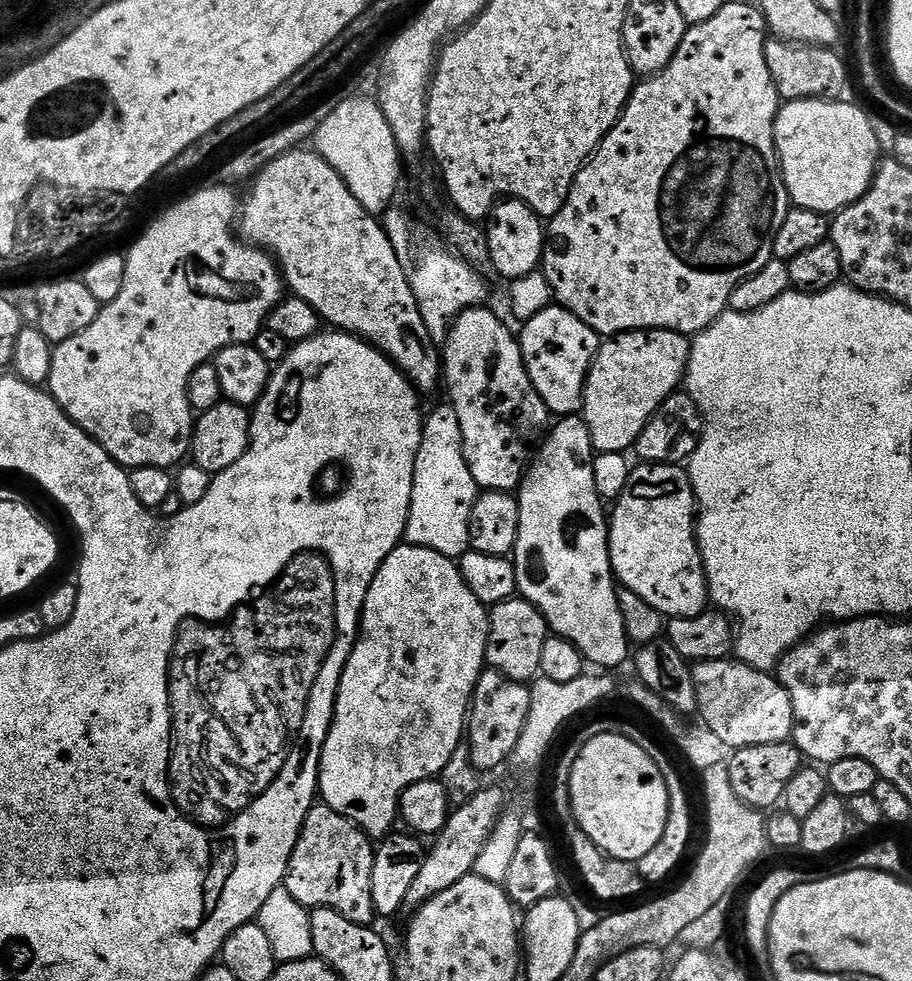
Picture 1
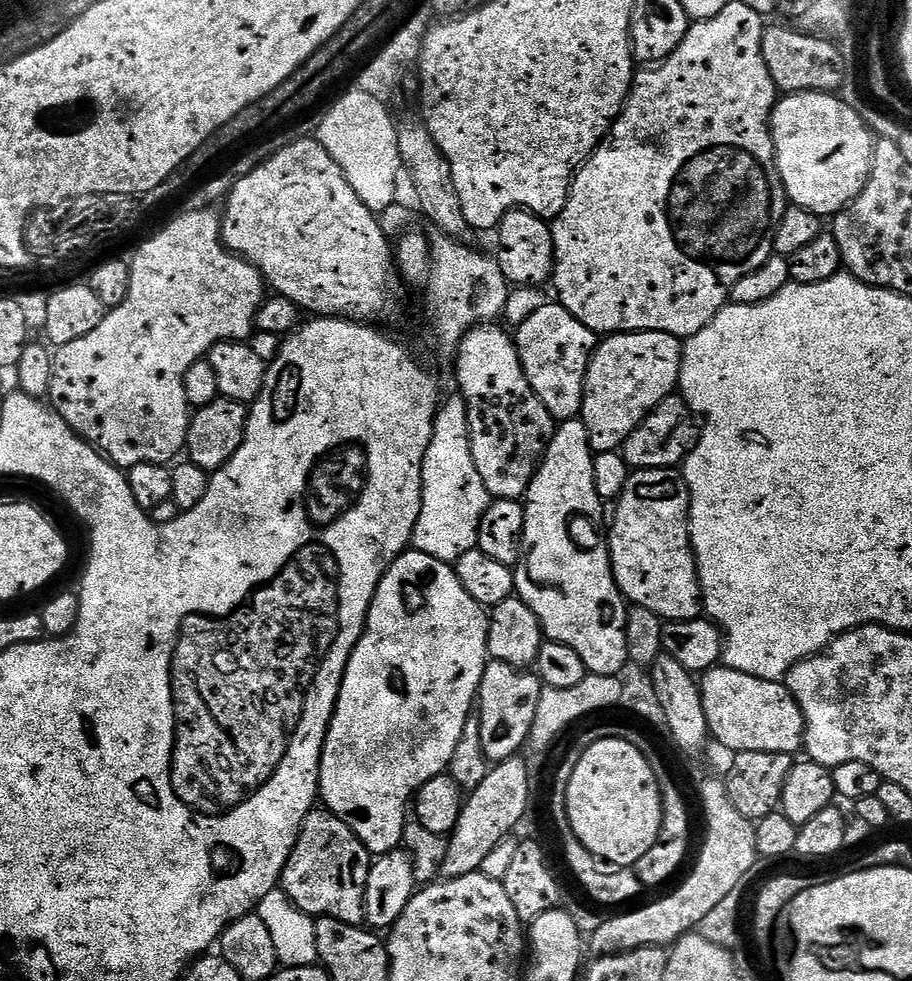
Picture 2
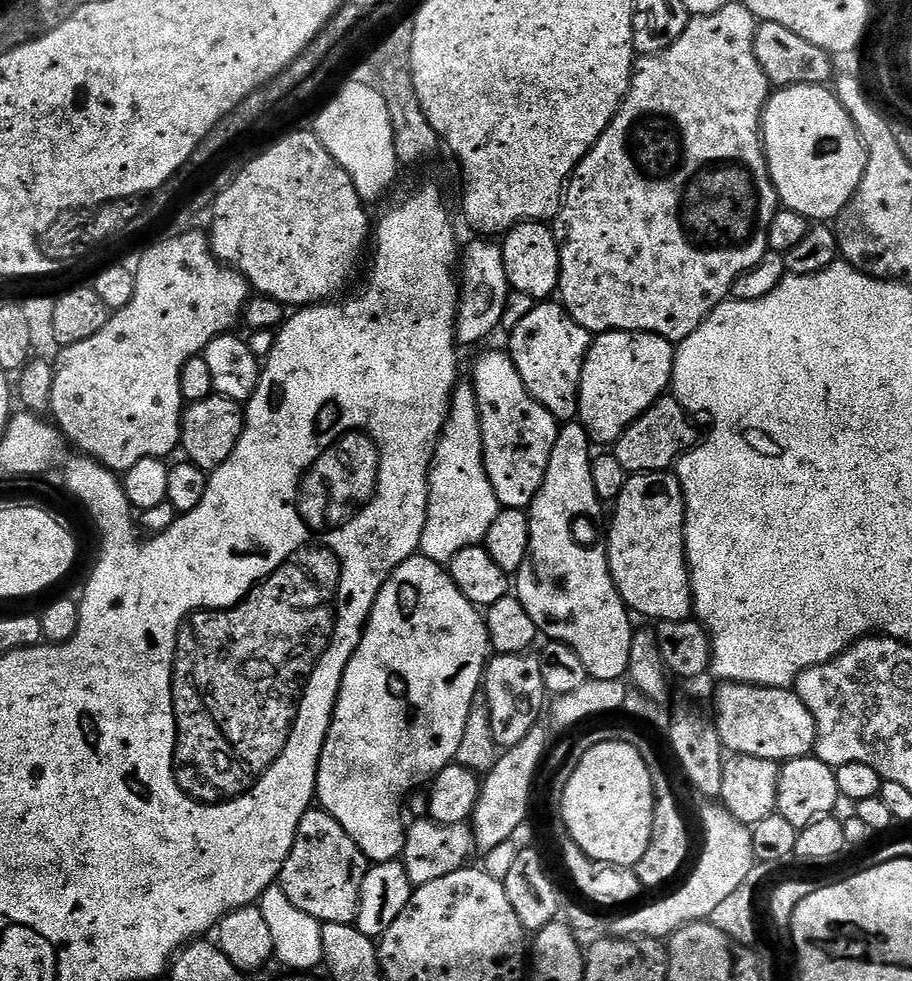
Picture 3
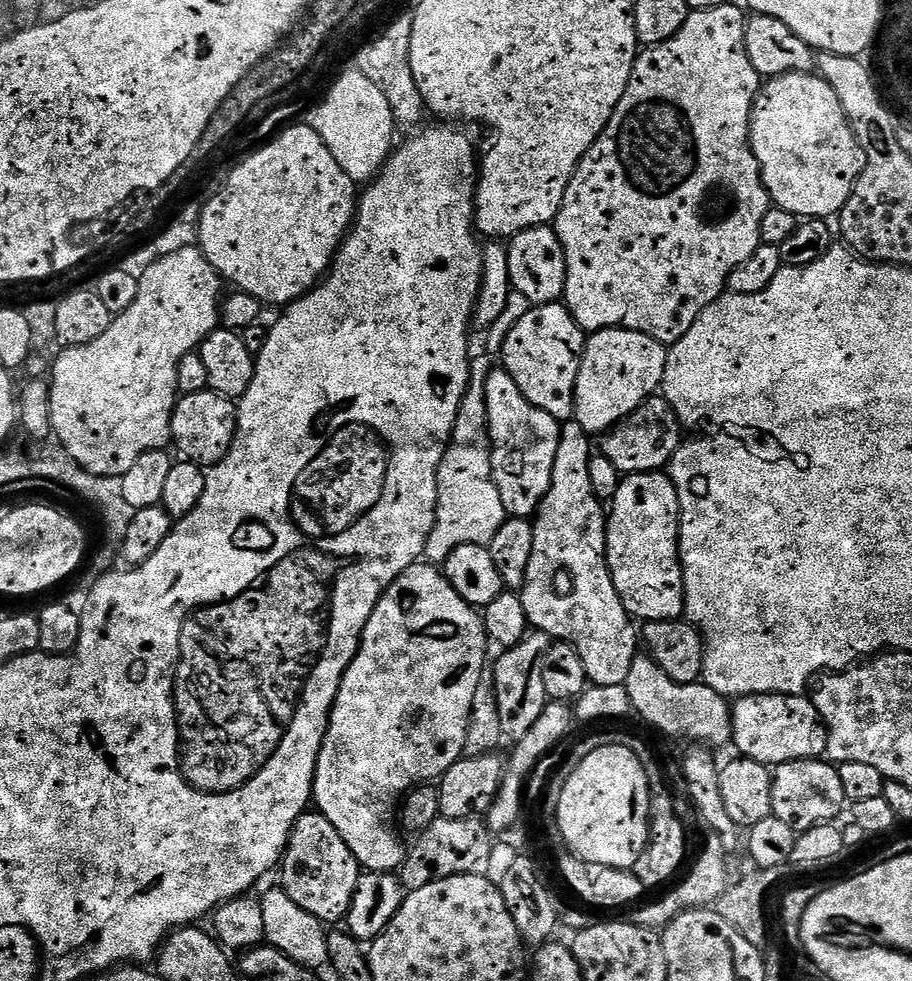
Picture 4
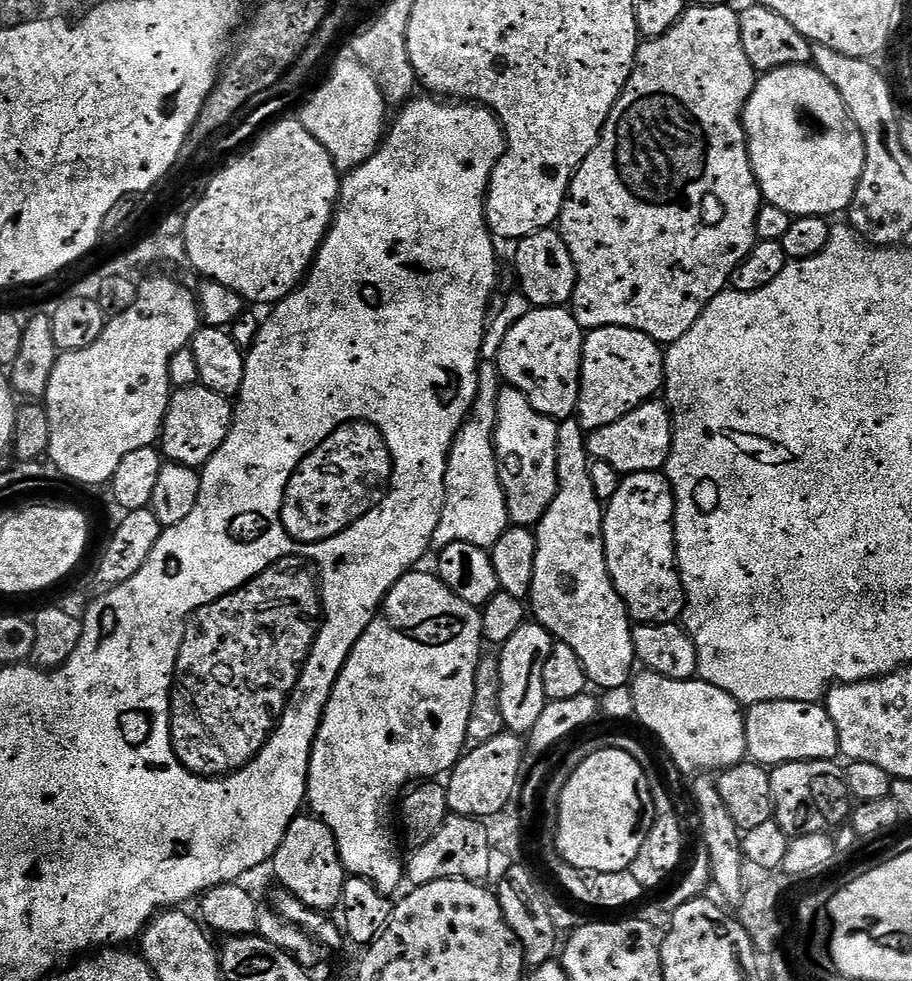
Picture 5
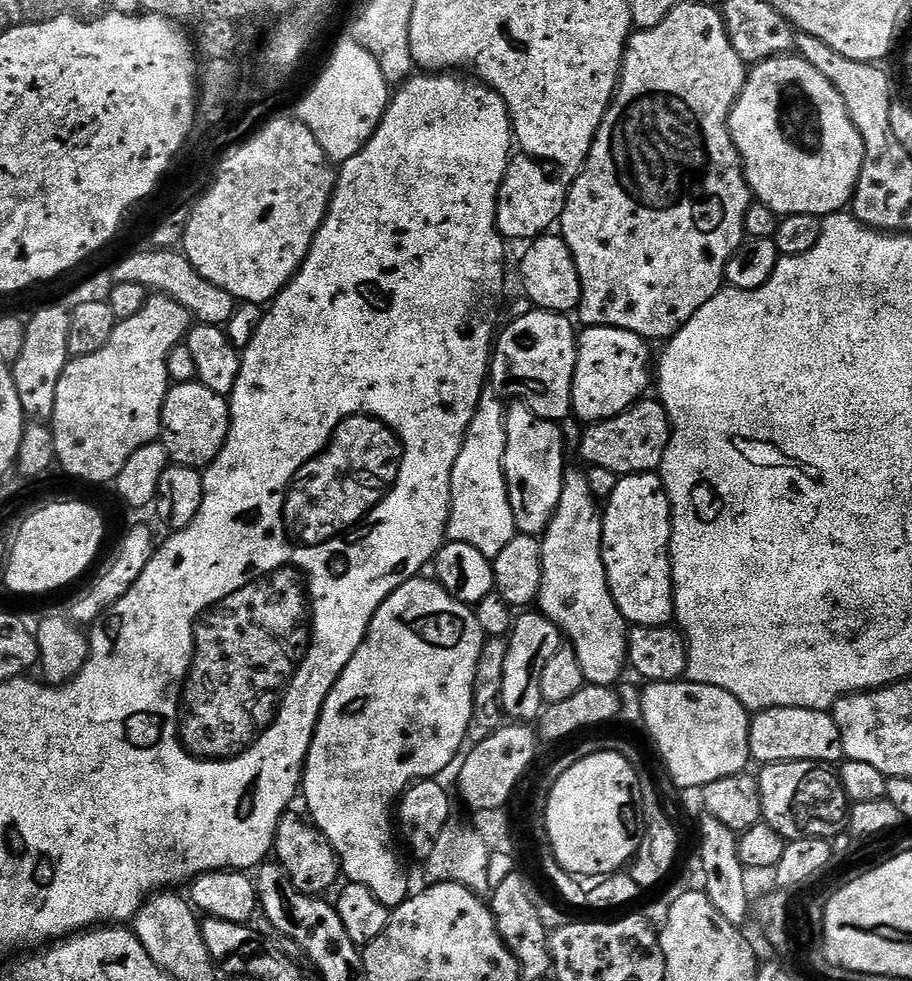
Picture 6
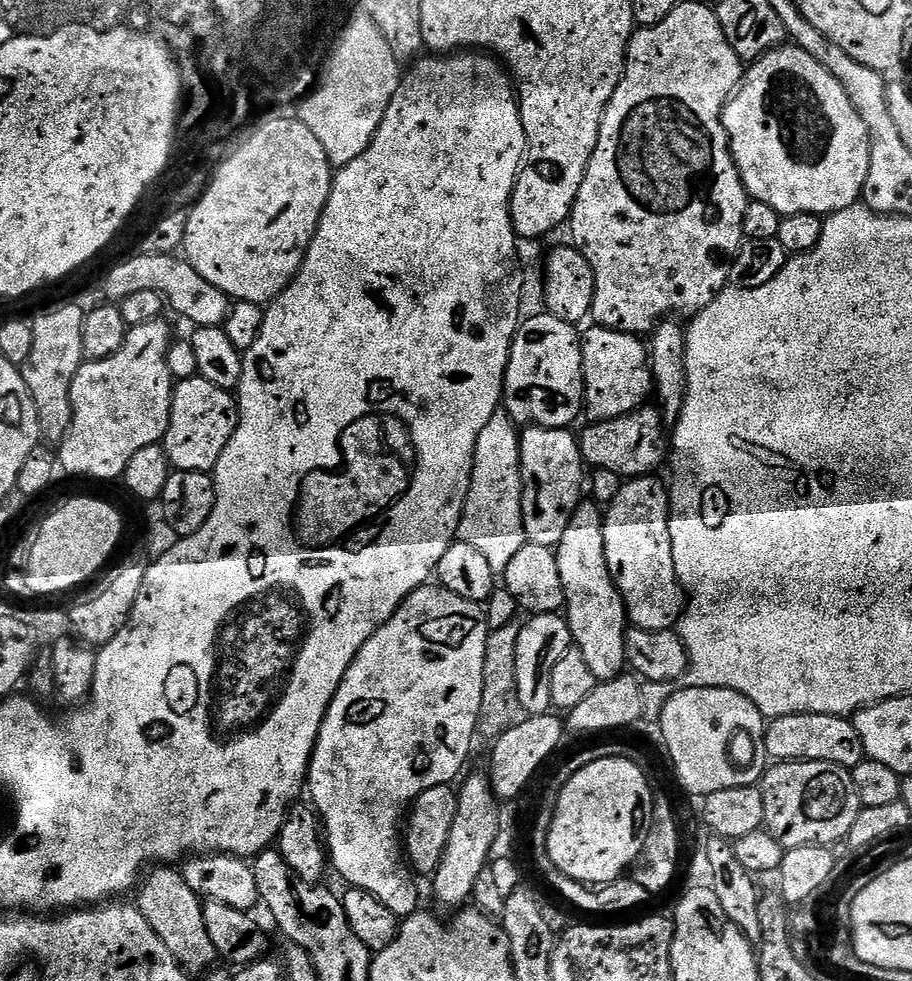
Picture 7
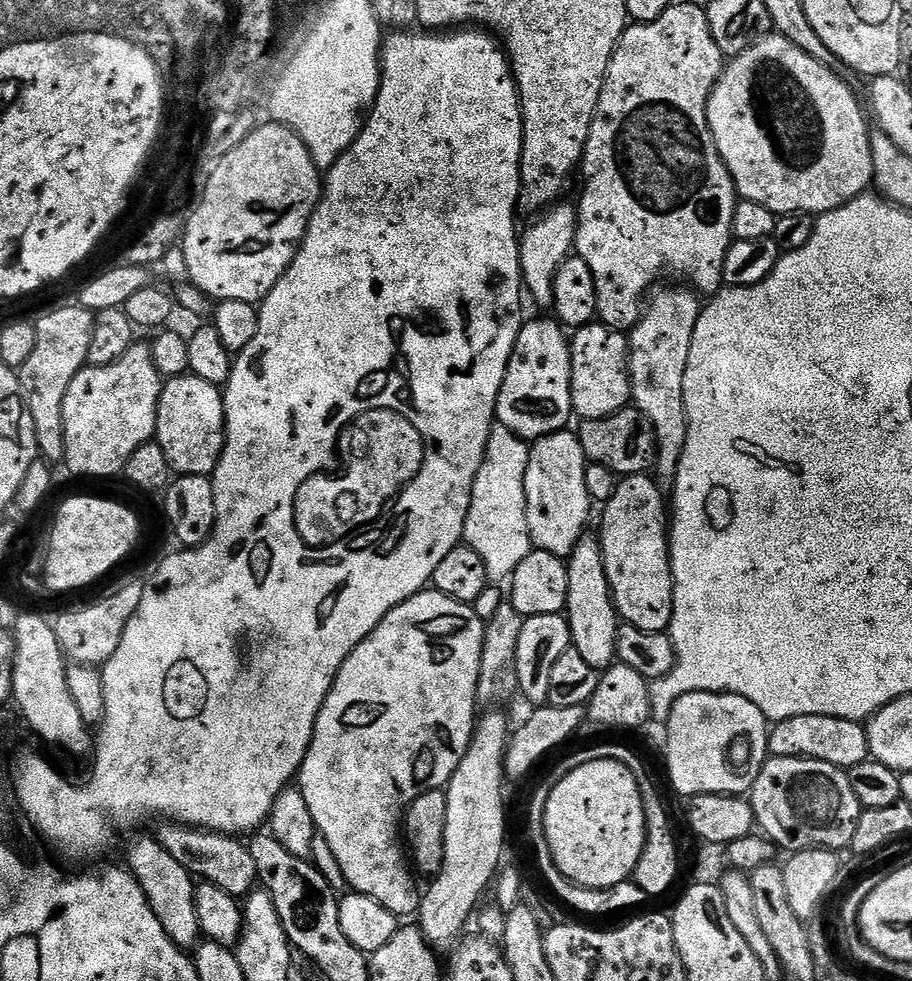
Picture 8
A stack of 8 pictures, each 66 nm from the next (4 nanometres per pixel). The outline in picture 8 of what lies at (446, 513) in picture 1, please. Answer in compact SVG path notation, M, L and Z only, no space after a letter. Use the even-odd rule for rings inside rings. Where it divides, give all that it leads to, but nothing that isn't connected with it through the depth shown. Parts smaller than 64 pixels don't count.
M497 423L486 442L482 466L474 478L463 543L482 558L489 581L511 581L526 554L534 551L526 522L526 466L529 445Z

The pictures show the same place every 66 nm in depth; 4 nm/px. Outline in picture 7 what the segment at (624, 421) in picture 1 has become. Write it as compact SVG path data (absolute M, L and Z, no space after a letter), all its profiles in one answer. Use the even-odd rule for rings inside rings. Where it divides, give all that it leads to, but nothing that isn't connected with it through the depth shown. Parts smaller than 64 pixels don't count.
M599 326L589 327L589 332L586 331L583 333L581 342L580 342L580 353L582 354L582 366L580 367L580 375L582 377L582 412L585 417L589 416L587 419L589 421L595 422L597 420L609 420L610 418L618 418L622 414L627 412L633 412L635 408L641 407L645 403L644 400L648 396L648 388L650 392L650 387L652 380L650 377L650 366L648 363L648 356L646 353L646 348L640 345L641 337L639 335L630 333L630 332L615 332L609 328L602 328Z

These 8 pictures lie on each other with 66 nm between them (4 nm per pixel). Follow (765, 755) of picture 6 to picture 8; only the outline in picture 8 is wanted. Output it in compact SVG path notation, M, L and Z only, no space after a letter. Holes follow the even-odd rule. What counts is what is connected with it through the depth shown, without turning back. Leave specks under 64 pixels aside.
M829 716L790 718L771 725L768 750L772 756L805 756L811 760L830 762L847 770L869 759L868 733L859 720L843 720Z

